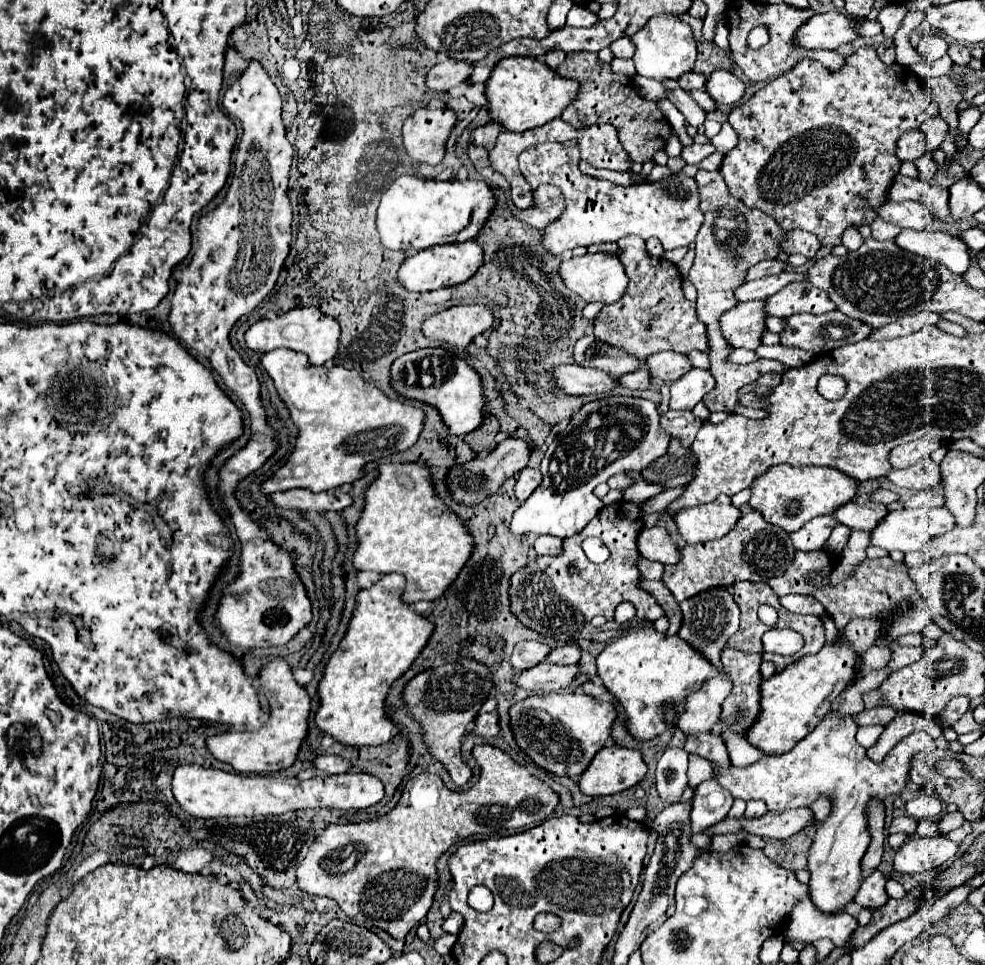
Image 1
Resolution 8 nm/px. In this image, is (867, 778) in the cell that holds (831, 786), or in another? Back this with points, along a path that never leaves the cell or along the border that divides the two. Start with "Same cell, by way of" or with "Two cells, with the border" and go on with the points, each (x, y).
Same cell, by way of (838, 772), (859, 777)

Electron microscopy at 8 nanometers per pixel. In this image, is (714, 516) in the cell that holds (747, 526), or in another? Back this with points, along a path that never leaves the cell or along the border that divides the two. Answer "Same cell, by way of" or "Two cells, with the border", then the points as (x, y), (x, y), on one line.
Two cells, with the border (687, 544), (698, 544), (704, 541), (721, 539), (734, 529), (741, 517)

